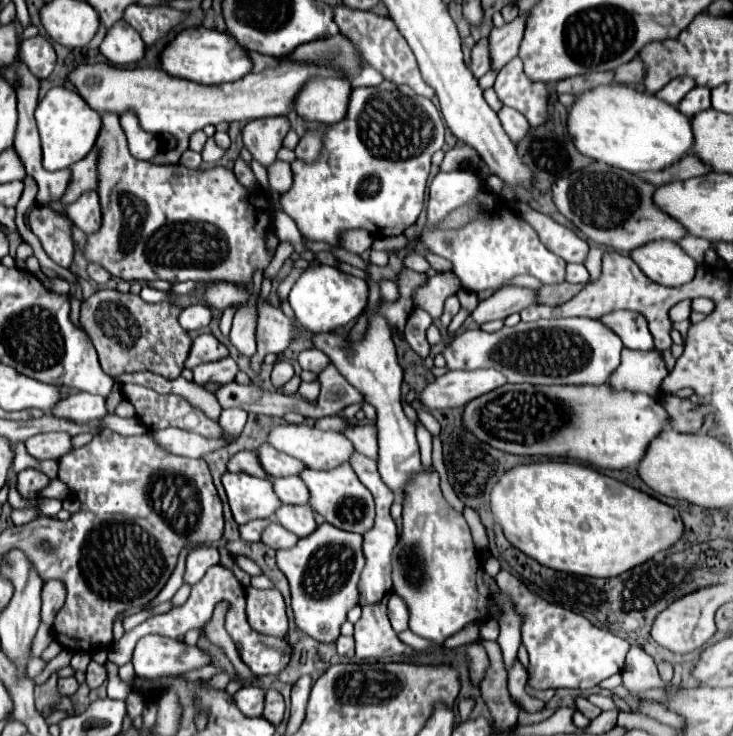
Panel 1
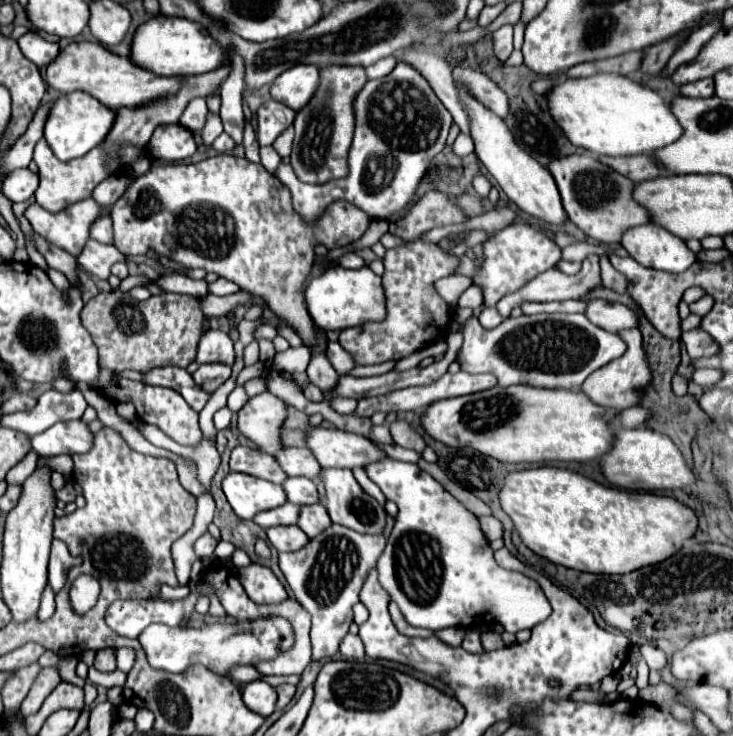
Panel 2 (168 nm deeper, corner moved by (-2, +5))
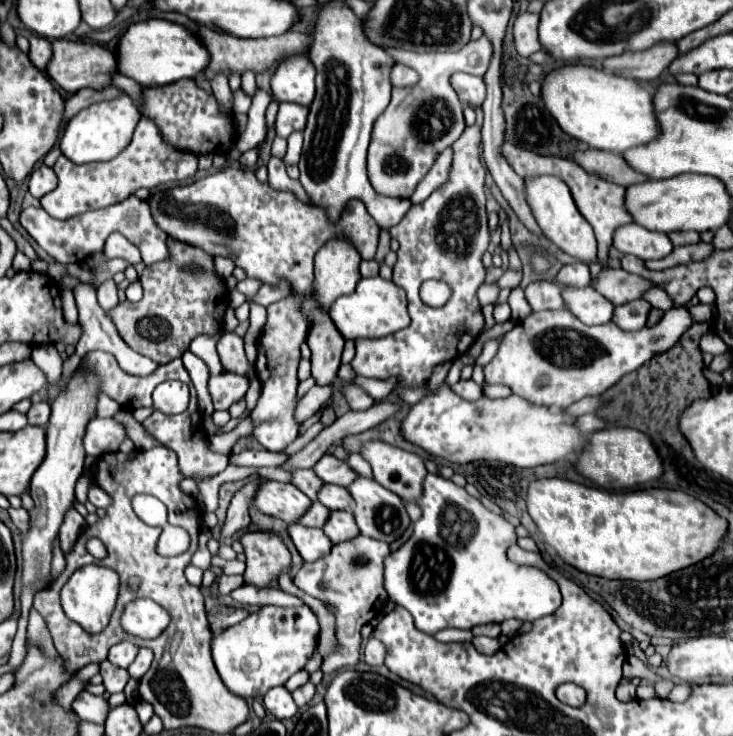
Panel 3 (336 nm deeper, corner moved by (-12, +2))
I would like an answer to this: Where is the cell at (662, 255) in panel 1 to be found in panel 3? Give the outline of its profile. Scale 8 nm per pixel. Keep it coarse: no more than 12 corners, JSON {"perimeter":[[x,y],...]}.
{"perimeter":[[638,223],[620,227],[614,247],[642,261],[674,249],[668,235]]}

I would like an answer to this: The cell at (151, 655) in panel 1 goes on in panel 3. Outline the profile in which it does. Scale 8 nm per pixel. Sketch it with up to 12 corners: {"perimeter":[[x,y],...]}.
{"perimeter":[[308,605],[260,607],[212,637],[224,685],[264,695],[310,659]]}

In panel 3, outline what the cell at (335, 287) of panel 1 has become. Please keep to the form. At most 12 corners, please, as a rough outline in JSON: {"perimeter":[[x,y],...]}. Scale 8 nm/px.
{"perimeter":[[360,279],[332,303],[344,339],[386,337],[410,325],[406,293]]}

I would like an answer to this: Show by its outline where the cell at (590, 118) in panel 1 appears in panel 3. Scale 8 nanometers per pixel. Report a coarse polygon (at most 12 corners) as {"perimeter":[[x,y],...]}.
{"perimeter":[[586,65],[552,71],[562,131],[624,153],[658,139],[652,95]]}

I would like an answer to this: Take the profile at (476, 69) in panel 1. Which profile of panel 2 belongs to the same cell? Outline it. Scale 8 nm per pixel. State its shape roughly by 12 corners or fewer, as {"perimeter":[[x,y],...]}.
{"perimeter":[[512,26],[494,32],[494,52],[504,62],[512,46]]}

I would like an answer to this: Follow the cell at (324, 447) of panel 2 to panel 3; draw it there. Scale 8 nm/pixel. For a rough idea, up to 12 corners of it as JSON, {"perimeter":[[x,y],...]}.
{"perimeter":[[384,441],[358,451],[374,479],[412,501],[426,467],[416,453]]}

